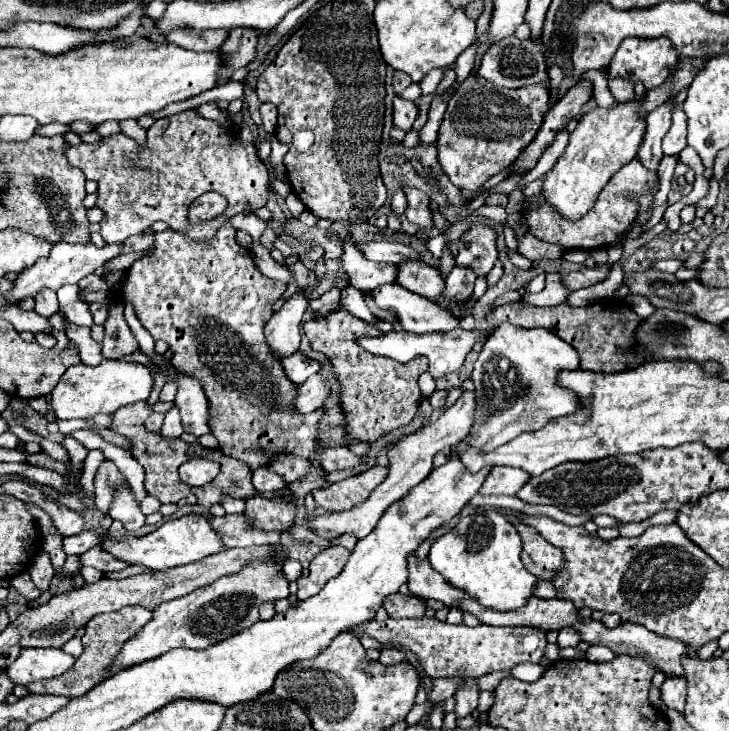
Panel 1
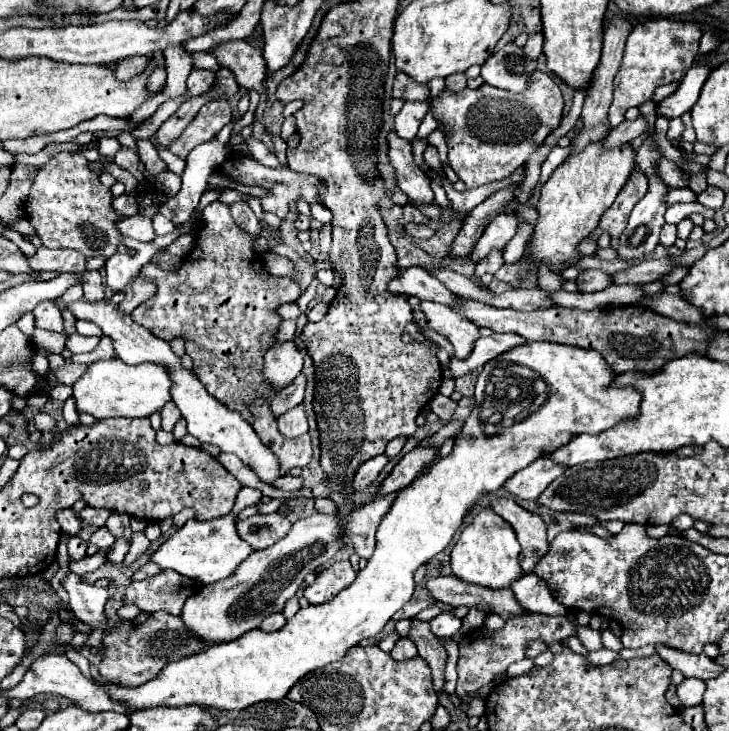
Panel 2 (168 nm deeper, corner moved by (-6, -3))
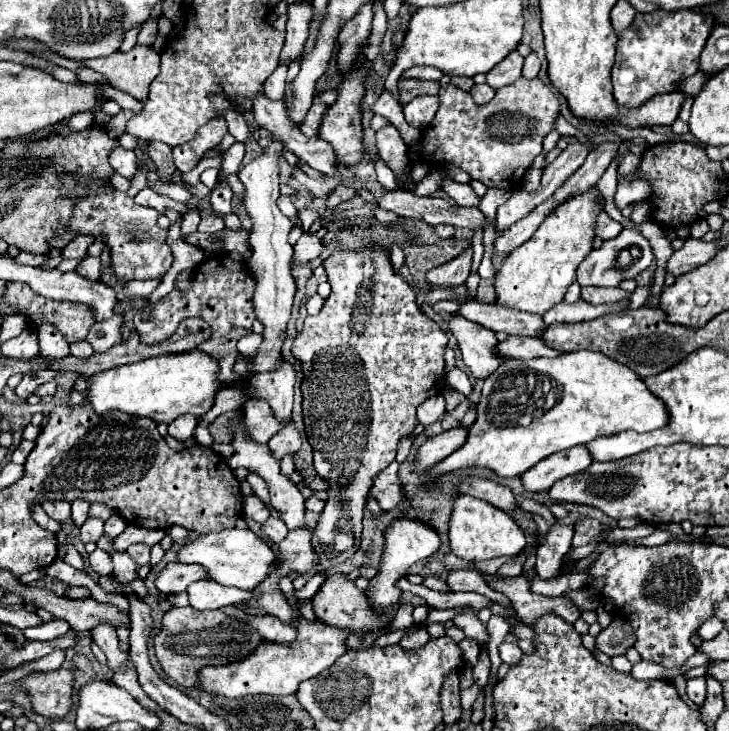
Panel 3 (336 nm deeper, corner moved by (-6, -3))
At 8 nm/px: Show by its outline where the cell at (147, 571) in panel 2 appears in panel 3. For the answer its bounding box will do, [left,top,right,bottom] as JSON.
[156,562,206,594]

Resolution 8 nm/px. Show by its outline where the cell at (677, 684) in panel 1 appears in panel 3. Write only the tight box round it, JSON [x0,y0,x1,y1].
[686,678,706,706]

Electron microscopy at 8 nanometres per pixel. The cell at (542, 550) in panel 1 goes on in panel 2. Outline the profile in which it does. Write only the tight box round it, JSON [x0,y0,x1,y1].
[490,498,548,572]

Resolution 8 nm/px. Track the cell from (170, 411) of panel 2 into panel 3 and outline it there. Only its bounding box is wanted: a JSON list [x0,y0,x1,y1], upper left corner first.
[168,414,198,442]

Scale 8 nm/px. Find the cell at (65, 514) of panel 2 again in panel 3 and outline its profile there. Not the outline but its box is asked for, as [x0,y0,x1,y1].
[42,502,70,522]

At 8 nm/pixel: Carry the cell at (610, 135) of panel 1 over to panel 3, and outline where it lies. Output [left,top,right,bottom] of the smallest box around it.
[496,186,604,314]

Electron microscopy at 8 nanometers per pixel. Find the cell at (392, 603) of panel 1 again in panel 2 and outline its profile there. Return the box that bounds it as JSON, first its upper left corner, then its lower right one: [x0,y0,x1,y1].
[408,620,448,694]

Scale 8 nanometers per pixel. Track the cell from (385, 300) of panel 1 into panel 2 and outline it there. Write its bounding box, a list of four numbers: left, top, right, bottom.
[420,302,480,360]

